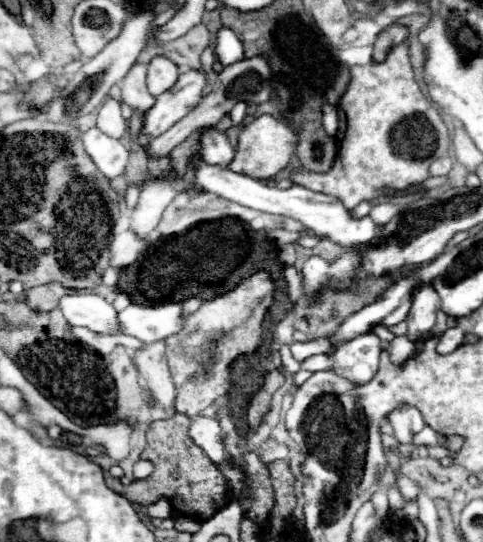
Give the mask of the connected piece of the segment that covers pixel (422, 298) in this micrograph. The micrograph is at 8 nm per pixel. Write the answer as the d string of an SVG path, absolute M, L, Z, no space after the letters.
M423 283L413 291L413 307L407 315L407 325L409 325L407 337L411 341L429 335L431 327L435 325L437 307L439 307L439 293L435 293L431 285Z

